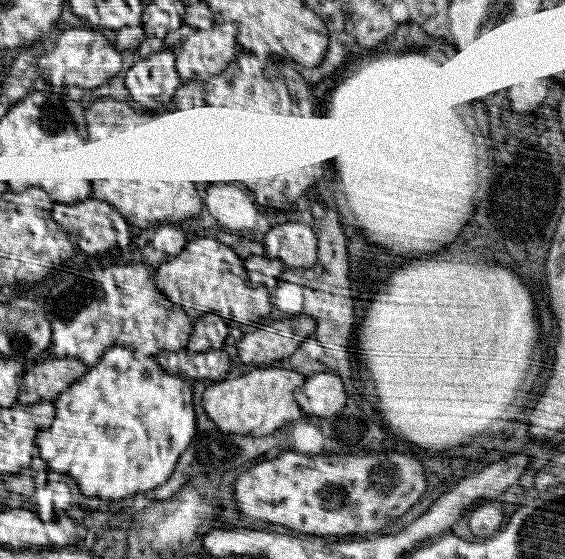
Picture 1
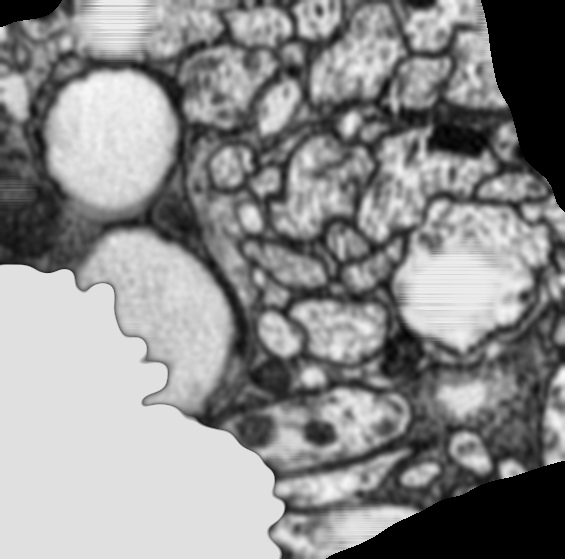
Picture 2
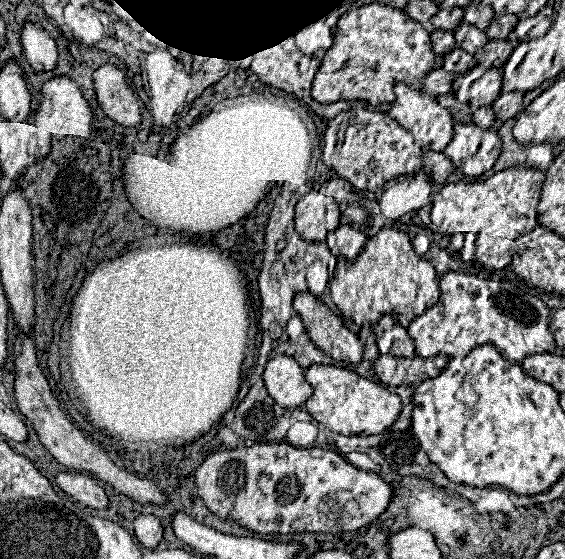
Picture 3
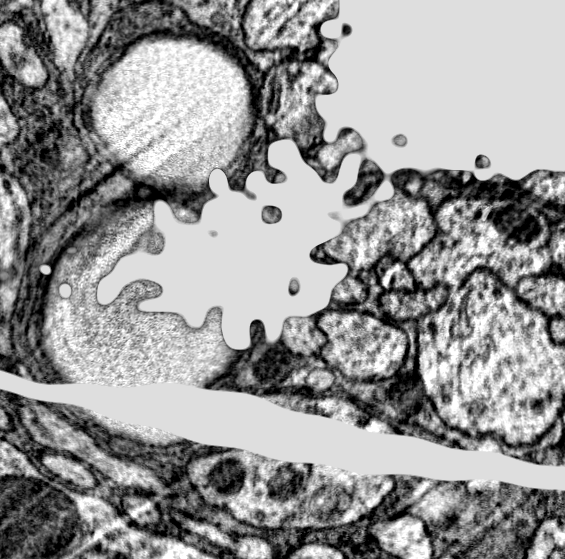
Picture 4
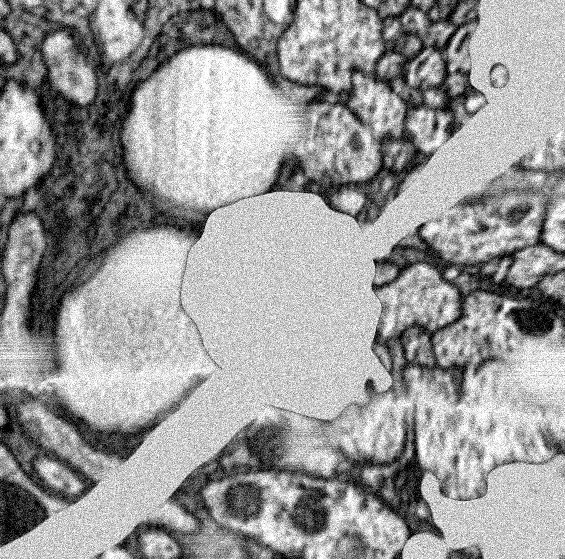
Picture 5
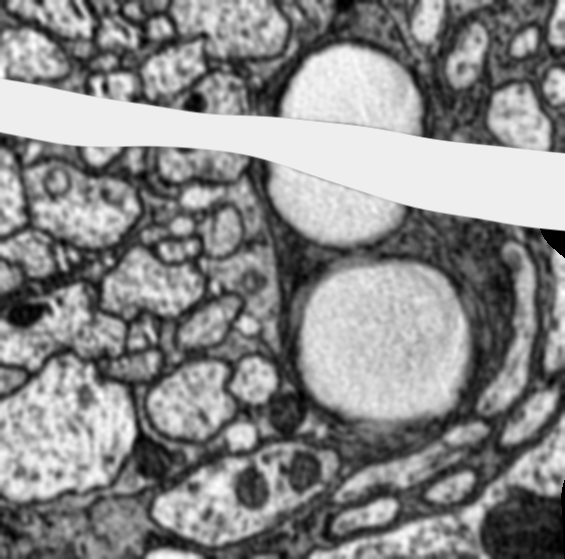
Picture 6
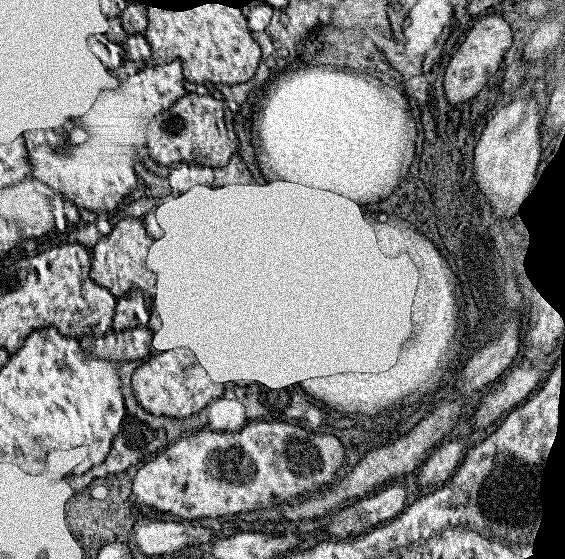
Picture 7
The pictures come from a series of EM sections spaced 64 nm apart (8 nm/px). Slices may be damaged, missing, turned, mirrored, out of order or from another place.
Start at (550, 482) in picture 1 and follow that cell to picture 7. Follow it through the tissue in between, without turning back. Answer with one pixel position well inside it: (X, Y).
(440, 465)

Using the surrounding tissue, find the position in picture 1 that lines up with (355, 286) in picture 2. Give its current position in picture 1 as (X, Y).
(218, 370)

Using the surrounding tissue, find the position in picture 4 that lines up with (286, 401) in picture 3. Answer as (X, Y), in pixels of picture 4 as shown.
(300, 350)

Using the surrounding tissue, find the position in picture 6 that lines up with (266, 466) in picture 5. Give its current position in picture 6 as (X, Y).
(288, 437)

